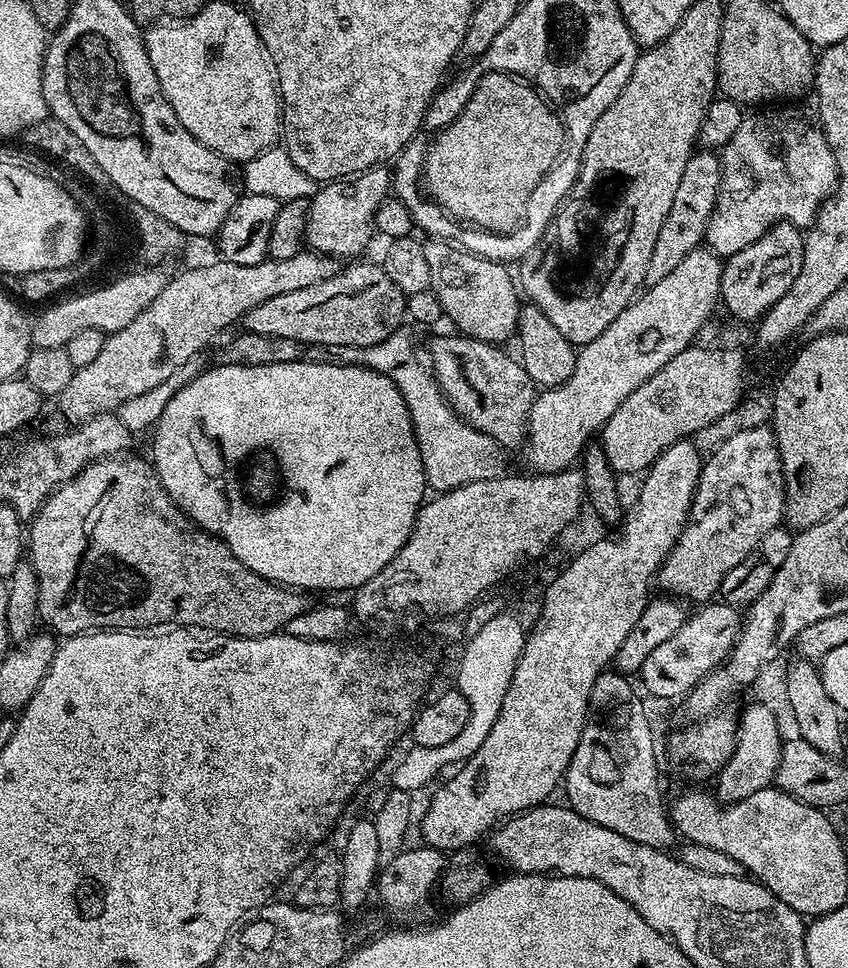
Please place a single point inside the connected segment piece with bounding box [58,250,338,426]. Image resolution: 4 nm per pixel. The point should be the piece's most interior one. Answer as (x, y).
(196, 305)

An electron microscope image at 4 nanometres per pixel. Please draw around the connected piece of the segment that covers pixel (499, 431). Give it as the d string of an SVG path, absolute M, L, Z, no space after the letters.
M452 334L456 336L438 336L431 340L428 350L430 352L430 370L436 379L436 384L440 388L440 392L443 393L445 400L451 406L451 408L456 412L456 415L460 417L464 423L475 429L476 432L484 433L487 436L494 437L496 443L503 449L509 450L508 448L514 448L519 443L520 445L525 441L526 431L527 431L527 418L529 410L532 408L532 404L536 397L536 385L534 381L528 376L525 368L523 368L519 359L516 359L513 355L508 356L501 347L494 344L488 344L484 340L474 339L472 337L467 337L463 334Z

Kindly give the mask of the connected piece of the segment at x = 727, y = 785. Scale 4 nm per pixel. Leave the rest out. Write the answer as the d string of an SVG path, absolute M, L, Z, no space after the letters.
M752 704L738 720L738 735L736 737L736 749L732 757L718 773L718 779L714 792L721 801L735 802L746 798L750 794L758 794L758 790L769 787L776 779L776 771L780 769L780 750L782 747L782 735L780 728L772 721L768 708L764 704Z

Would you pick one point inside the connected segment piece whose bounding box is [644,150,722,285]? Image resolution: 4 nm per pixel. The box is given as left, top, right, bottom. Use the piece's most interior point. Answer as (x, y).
(695, 200)

